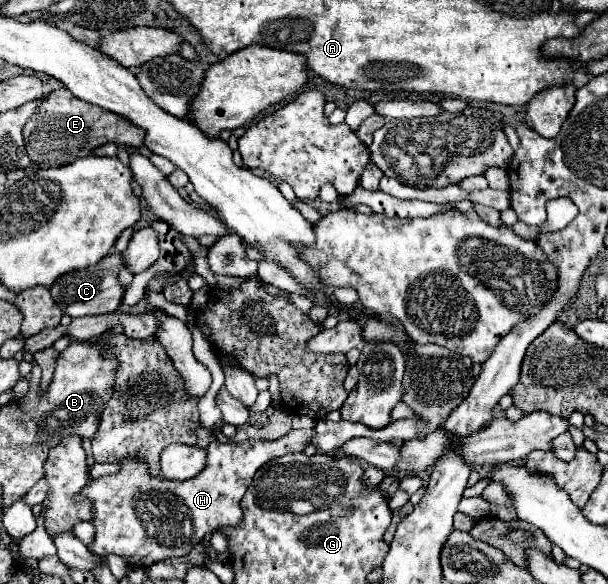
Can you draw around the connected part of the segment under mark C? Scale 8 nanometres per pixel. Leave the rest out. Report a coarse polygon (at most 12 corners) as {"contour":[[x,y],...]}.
{"contour":[[122,252],[60,276],[50,294],[72,318],[116,312]]}

